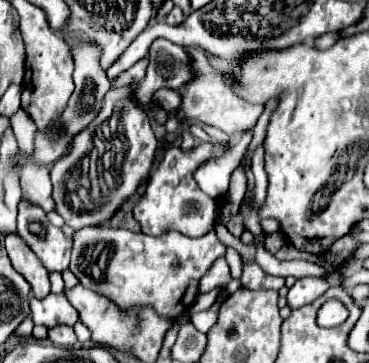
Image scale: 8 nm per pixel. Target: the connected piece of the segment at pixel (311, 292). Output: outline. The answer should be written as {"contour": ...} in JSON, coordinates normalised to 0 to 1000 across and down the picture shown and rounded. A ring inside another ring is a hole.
{"contour":[[[813,766],[813,771],[802,771],[802,782],[775,810],[786,854],[808,854],[829,837],[846,837],[889,793],[894,793],[894,782],[883,777],[883,766]]]}

